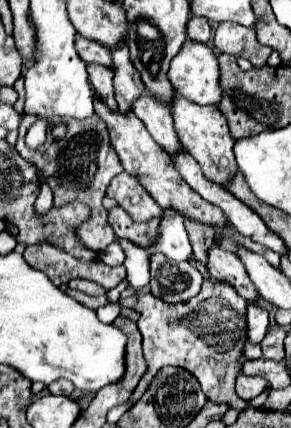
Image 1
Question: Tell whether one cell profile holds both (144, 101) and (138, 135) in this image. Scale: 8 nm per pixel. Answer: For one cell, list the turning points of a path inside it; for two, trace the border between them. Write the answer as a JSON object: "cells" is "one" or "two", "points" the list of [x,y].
{"cells":"two","points":[[131,112],[134,112],[144,122],[150,136],[169,155]]}

